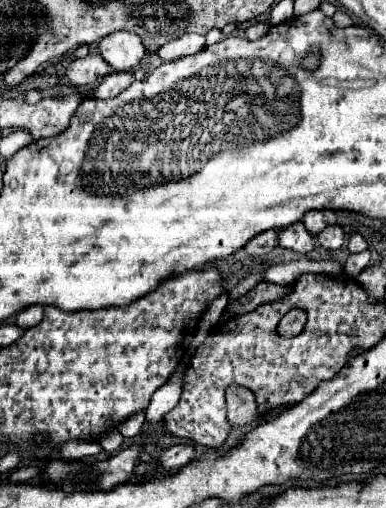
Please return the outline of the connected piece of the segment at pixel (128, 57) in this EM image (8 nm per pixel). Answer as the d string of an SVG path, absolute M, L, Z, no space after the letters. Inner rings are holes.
M117 31L99 41L99 53L115 71L131 71L147 51L139 35Z

